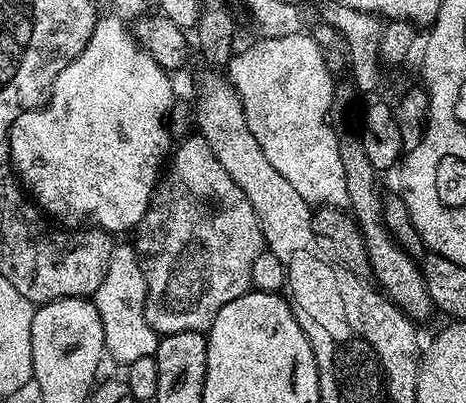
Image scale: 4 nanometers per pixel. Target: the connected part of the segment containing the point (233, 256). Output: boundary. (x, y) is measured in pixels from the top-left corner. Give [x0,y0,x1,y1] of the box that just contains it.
[135,132,266,336]

